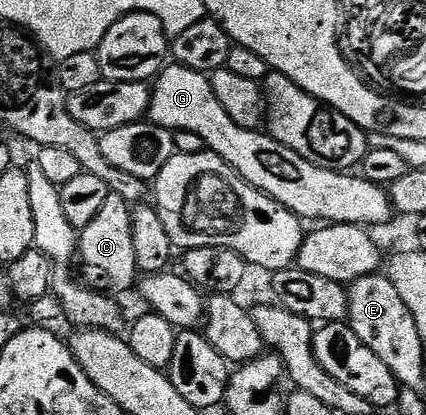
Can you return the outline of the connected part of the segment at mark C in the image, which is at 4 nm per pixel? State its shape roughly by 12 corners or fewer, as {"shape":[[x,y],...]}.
{"shape":[[109,194],[79,231],[79,262],[101,293],[139,282],[133,206]]}

